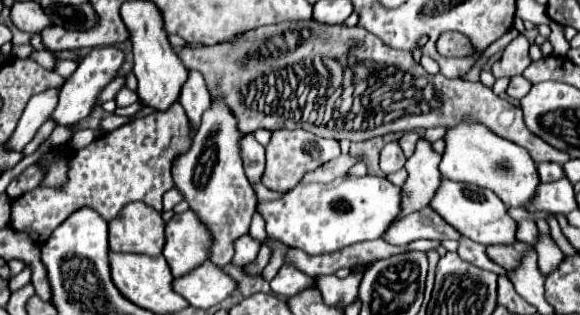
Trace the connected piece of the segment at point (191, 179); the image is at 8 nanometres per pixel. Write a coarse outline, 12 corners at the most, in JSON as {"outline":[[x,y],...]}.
{"outline":[[214,96],[172,168],[214,234],[224,266],[248,232],[256,194],[242,170],[246,134]]}

